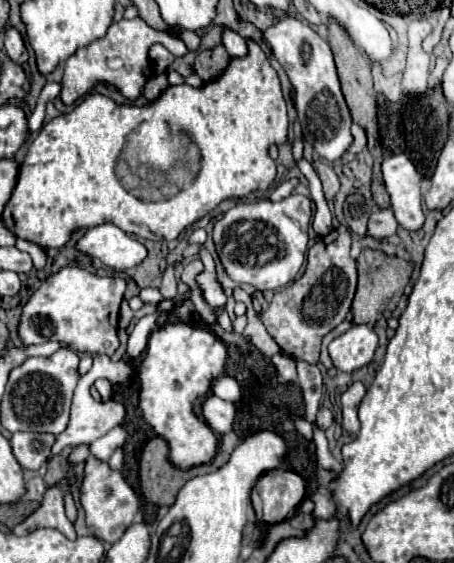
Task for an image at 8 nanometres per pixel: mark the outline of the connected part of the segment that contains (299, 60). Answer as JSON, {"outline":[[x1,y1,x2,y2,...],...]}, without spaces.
{"outline":[[283,17,277,23,273,23,269,29,265,29,265,39,271,45,275,59,285,69,293,89,295,89,295,105,297,105,297,119,303,129,303,137,307,143,313,145,313,149,325,157,327,161,339,159,347,147,351,145,353,137,349,133,351,127,351,115,345,105,345,99,341,95,333,53,329,43,319,37,307,21,301,21,297,17]]}

